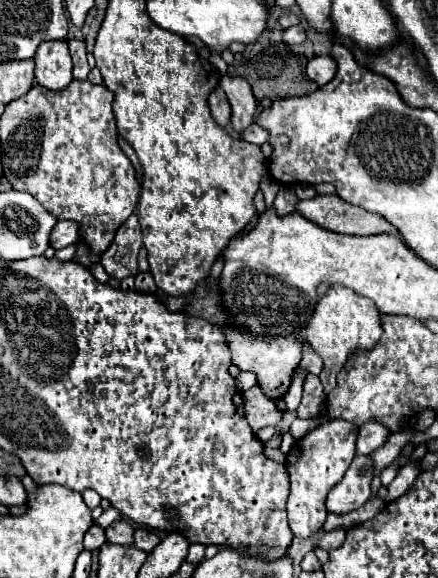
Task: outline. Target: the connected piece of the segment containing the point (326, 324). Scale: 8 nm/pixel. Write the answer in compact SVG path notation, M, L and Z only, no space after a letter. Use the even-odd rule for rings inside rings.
M331 286L323 298L315 304L313 318L309 320L309 326L305 330L305 340L309 346L321 356L323 360L323 372L319 376L325 394L329 394L335 386L335 378L339 370L343 368L347 356L359 348L371 350L379 338L381 338L381 314L373 306L369 298L361 298L359 294L353 294L353 290L345 290L345 286Z

